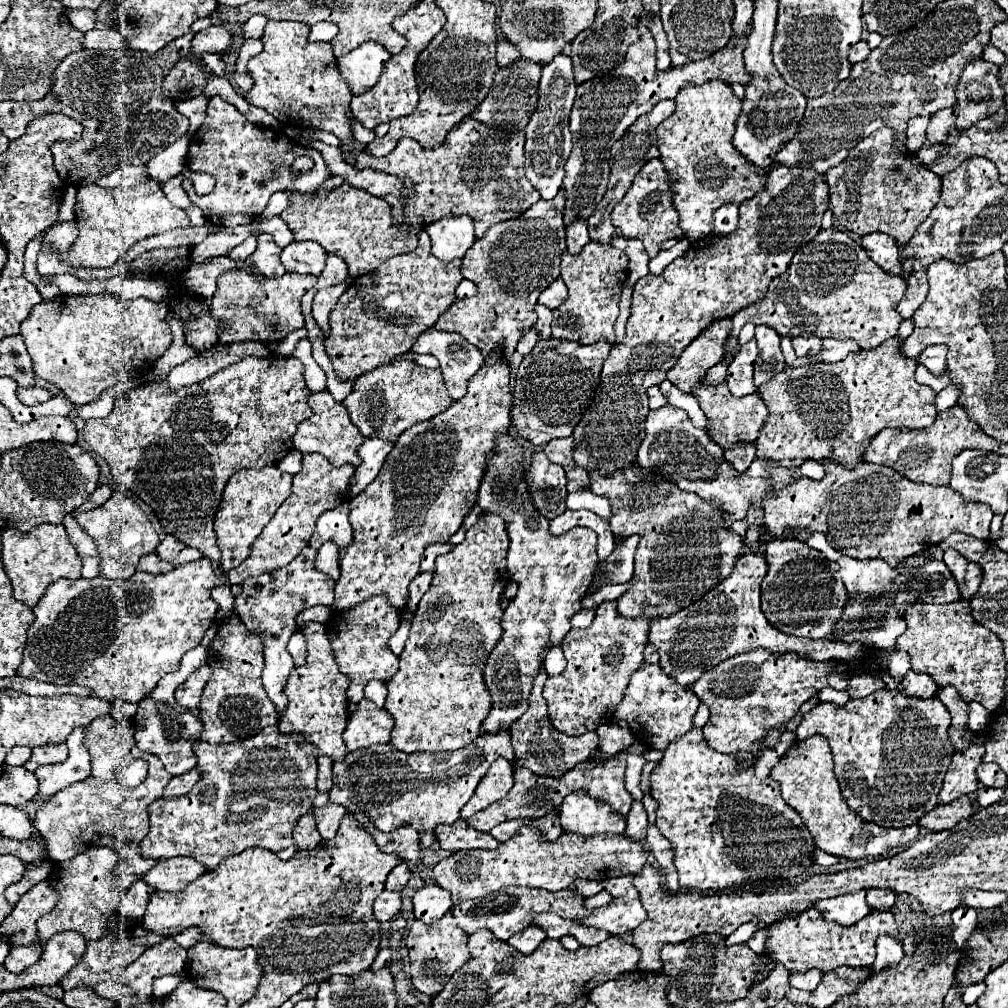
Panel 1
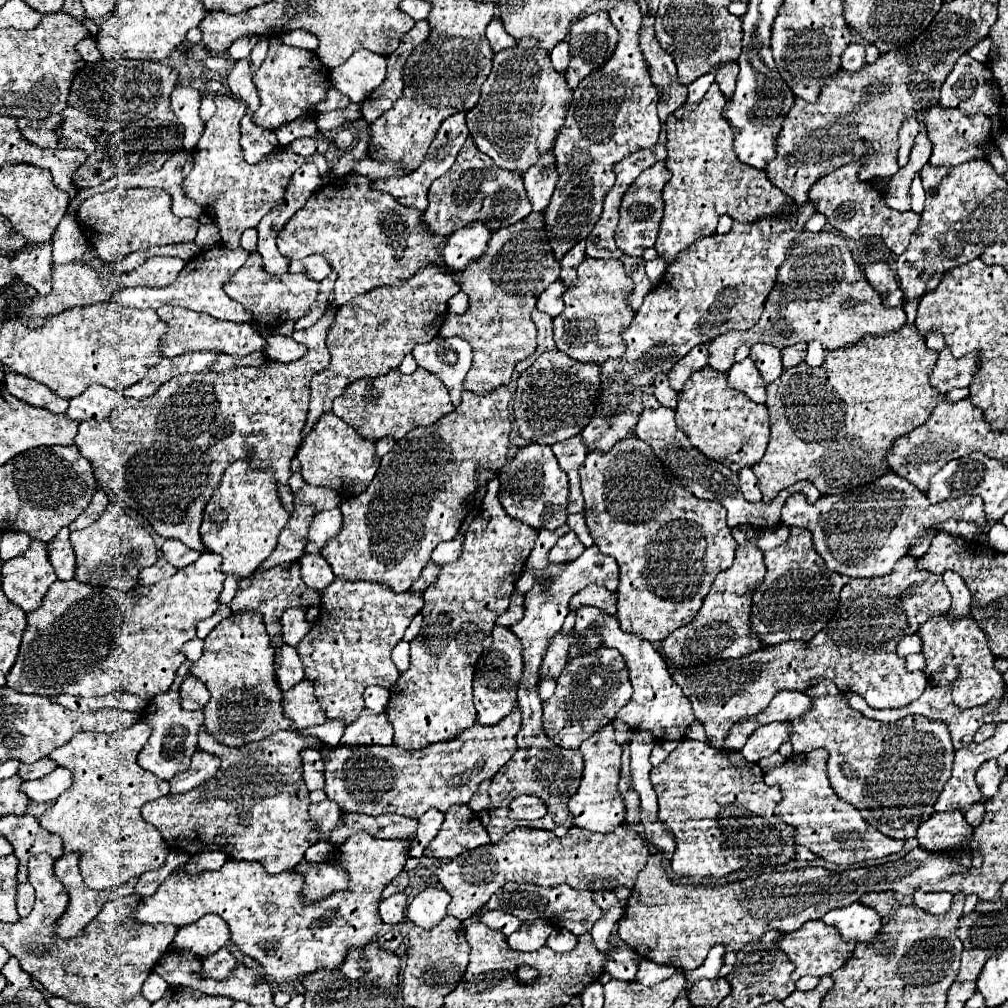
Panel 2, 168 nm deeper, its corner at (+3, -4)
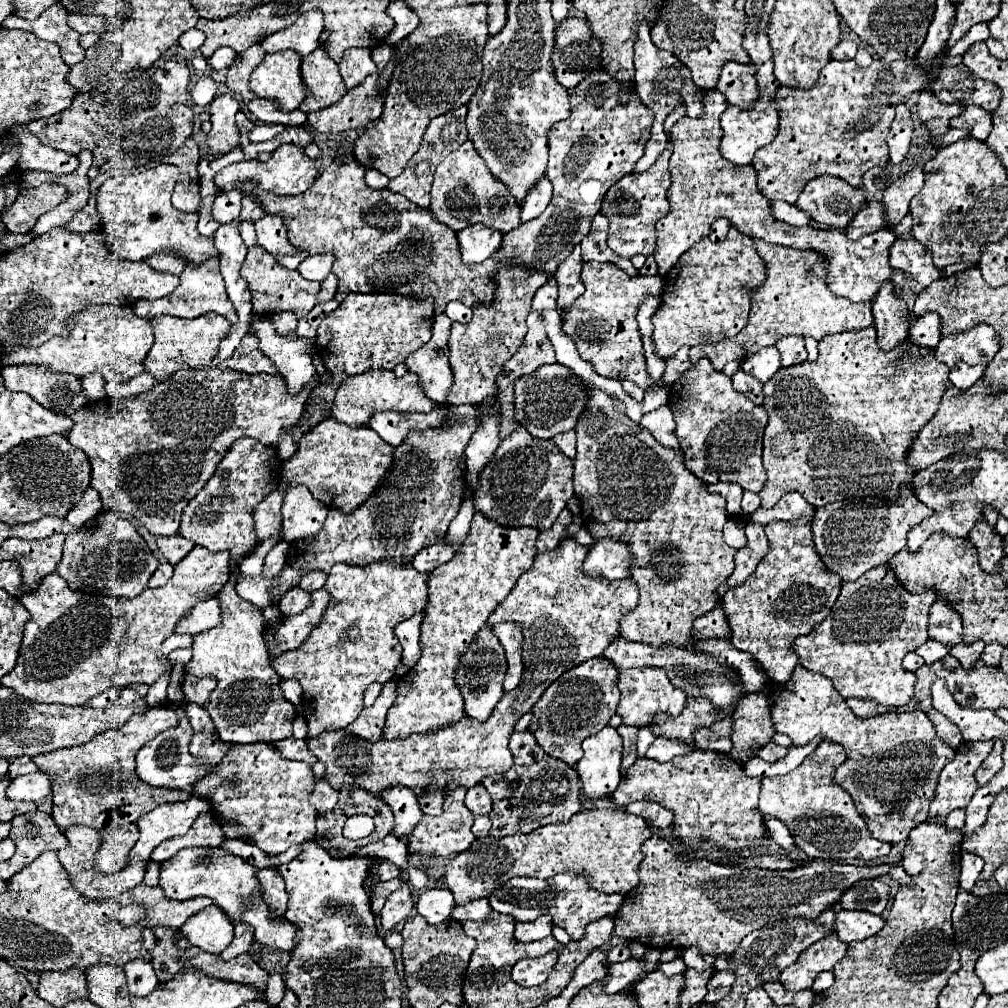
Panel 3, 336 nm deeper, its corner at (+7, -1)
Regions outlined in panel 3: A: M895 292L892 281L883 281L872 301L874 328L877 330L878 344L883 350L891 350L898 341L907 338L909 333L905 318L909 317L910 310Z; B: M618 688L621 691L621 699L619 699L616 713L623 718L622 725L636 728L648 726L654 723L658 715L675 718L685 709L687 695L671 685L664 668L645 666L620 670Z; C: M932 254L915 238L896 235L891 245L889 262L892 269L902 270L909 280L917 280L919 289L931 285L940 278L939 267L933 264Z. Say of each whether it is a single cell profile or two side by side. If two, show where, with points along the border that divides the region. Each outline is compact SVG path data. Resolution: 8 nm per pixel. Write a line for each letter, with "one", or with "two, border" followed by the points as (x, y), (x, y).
A: one
B: one
C: one

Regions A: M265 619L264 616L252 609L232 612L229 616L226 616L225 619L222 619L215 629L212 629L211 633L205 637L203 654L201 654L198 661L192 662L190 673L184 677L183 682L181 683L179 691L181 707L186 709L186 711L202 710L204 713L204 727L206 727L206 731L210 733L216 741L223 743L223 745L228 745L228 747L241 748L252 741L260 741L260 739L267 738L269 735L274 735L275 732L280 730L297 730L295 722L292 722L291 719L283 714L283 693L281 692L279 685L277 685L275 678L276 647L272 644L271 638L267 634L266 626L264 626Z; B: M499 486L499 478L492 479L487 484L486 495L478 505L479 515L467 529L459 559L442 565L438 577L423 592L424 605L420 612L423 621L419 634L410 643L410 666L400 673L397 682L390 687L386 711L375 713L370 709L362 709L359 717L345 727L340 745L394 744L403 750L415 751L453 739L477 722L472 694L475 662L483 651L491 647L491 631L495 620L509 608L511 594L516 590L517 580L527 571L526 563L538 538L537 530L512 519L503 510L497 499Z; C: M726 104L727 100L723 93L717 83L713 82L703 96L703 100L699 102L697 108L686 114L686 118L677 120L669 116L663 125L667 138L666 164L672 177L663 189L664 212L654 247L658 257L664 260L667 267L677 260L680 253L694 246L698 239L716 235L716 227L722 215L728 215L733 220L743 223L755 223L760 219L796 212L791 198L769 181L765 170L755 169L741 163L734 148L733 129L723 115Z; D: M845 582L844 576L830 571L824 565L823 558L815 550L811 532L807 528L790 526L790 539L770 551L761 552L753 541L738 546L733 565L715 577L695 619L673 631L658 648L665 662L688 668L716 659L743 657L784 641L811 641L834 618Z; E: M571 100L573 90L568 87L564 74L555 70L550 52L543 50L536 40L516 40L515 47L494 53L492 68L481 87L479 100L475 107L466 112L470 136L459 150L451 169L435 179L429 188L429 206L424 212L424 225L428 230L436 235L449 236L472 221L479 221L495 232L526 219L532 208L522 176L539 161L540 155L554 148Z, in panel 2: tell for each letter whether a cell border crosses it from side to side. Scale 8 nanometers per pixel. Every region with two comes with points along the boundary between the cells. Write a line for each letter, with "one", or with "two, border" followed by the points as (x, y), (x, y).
A: two, border (190, 673), (208, 690), (209, 699), (202, 709)
B: two, border (384, 711), (393, 729), (394, 743)
C: one
D: two, border (763, 552), (765, 572), (751, 591), (749, 619), (751, 632), (764, 646)
E: two, border (470, 135), (474, 144), (497, 166), (516, 172), (521, 176)

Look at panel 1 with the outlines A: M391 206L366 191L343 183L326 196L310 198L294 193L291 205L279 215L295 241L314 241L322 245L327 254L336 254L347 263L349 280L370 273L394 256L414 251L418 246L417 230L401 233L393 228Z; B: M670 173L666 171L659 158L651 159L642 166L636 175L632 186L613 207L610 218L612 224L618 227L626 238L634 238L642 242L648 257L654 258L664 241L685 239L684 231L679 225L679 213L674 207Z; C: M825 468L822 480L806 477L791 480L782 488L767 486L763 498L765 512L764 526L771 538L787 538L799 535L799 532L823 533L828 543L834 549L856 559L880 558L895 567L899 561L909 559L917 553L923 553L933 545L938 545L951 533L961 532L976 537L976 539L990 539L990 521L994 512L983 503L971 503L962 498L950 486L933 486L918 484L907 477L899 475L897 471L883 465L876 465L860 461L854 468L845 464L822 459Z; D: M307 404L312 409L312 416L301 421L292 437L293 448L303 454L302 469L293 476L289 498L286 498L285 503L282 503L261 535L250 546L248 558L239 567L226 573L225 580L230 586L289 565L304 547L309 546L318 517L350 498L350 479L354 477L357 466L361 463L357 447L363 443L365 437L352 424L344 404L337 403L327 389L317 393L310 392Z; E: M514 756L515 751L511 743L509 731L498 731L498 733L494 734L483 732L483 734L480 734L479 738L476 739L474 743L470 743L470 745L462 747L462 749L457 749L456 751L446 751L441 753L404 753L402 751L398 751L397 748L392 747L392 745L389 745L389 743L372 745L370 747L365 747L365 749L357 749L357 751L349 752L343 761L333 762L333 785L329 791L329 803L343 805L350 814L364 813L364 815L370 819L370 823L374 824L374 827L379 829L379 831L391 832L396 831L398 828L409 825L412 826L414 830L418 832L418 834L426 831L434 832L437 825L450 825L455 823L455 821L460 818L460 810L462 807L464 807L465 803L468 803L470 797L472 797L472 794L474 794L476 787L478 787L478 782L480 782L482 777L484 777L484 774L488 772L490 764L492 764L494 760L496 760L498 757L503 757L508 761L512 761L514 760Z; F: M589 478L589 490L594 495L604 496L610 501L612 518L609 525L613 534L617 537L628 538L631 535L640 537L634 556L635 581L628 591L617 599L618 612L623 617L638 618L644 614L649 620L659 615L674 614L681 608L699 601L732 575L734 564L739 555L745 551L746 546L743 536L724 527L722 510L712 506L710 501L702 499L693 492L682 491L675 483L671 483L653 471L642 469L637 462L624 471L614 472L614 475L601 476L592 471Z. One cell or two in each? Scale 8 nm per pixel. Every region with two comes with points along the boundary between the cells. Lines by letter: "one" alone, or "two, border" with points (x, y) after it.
A: one
B: one
C: one
D: two, border (303, 454), (316, 452), (336, 466), (340, 466), (345, 462), (356, 466)
E: one
F: one

